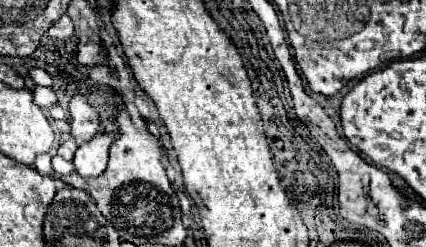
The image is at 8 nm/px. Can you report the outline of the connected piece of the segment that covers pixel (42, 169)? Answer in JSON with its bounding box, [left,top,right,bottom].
[34,154,53,175]

